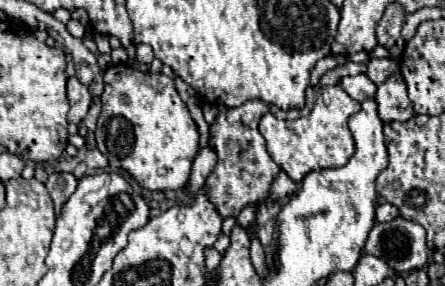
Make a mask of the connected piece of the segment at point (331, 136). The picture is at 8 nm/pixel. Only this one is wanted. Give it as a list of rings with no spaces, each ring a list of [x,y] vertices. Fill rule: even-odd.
[[[323,86],[309,116],[297,120],[277,120],[273,114],[265,114],[259,122],[259,132],[267,142],[269,156],[295,184],[299,184],[309,172],[339,168],[345,160],[349,160],[349,156],[353,156],[355,144],[347,128],[347,118],[359,110],[361,104],[349,98],[341,86]]]

